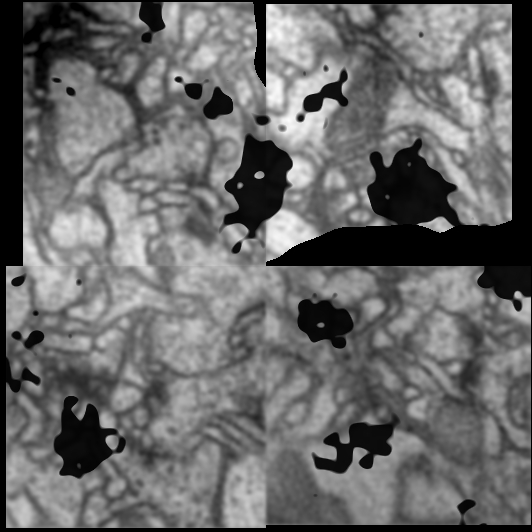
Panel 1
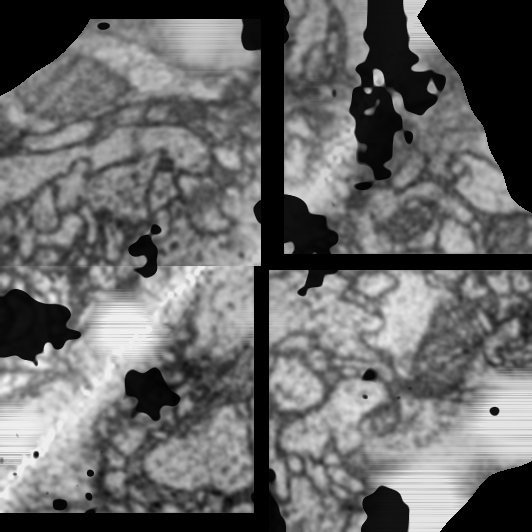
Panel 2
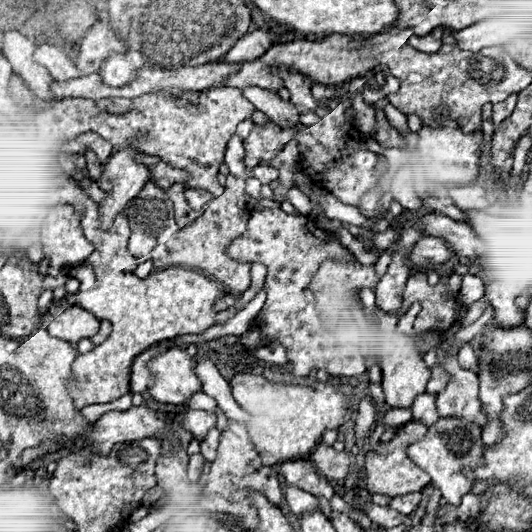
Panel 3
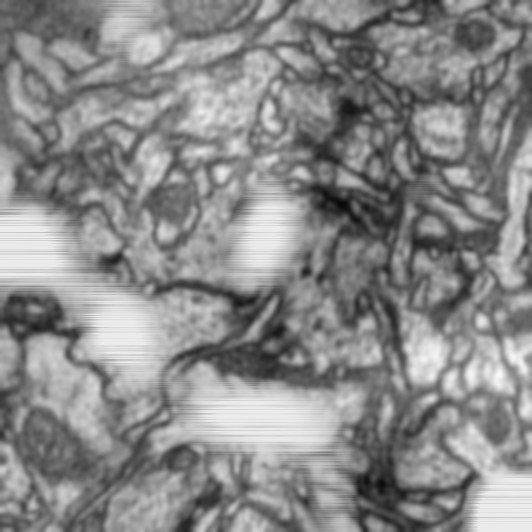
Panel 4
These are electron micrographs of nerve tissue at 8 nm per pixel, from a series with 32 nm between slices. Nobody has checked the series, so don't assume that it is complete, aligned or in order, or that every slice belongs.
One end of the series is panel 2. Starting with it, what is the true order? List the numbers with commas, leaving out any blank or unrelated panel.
2, 1, 4, 3

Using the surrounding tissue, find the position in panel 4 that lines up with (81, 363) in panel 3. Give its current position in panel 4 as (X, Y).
(111, 388)

